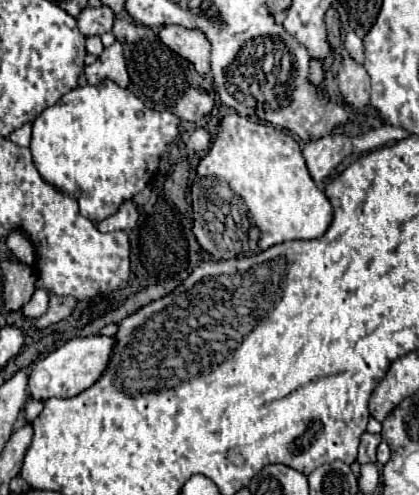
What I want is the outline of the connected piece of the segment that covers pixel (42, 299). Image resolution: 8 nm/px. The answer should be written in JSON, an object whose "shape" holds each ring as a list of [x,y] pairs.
{"shape":[[[40,288],[40,290],[32,296],[32,300],[22,308],[22,316],[24,316],[24,318],[38,318],[38,316],[42,316],[44,312],[46,312],[46,290]]]}

